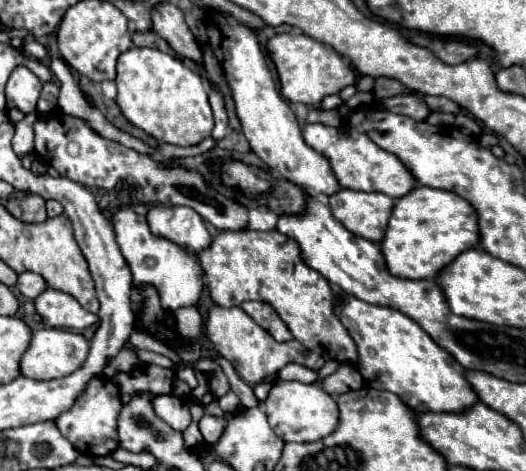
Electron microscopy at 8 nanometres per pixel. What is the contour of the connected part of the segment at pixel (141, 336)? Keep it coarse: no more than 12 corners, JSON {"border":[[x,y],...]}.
{"border":[[134,329],[129,341],[138,348],[163,354],[174,364],[181,358],[163,342]]}

